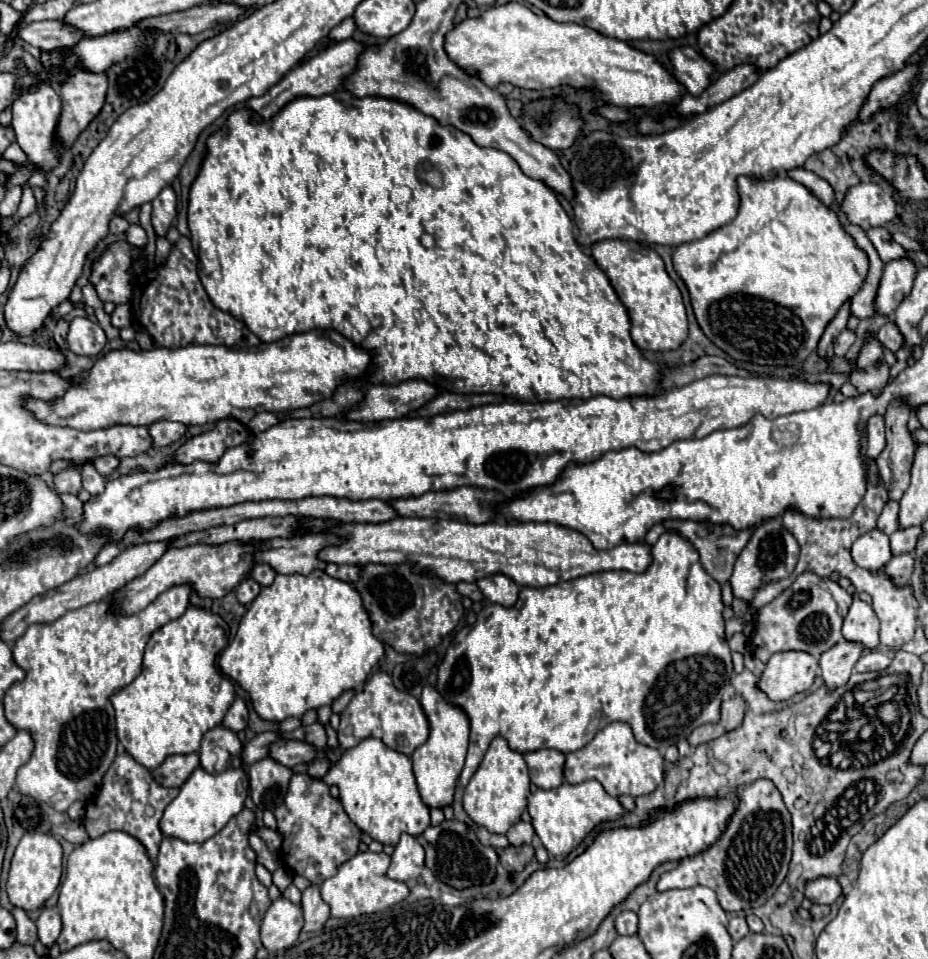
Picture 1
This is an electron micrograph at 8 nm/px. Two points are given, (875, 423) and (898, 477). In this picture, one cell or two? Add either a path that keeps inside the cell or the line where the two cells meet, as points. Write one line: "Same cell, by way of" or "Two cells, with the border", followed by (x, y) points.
Two cells, with the border (875, 459), (880, 455), (880, 452), (882, 452), (882, 450), (884, 450), (884, 448), (886, 447), (884, 417)

